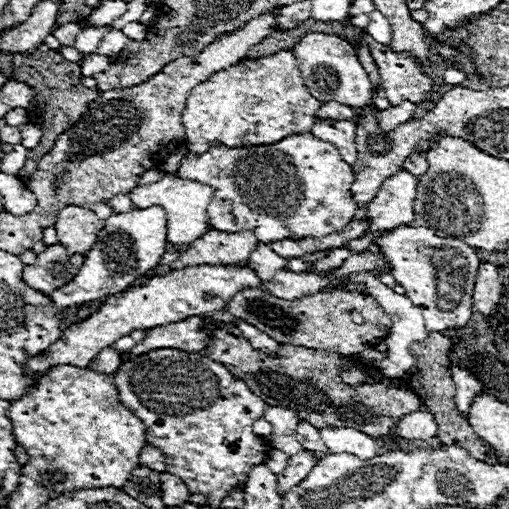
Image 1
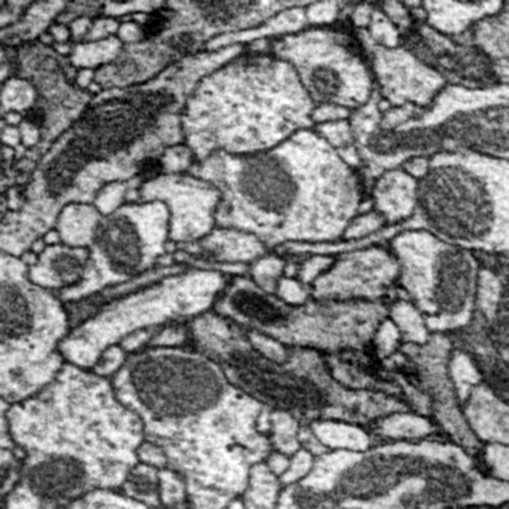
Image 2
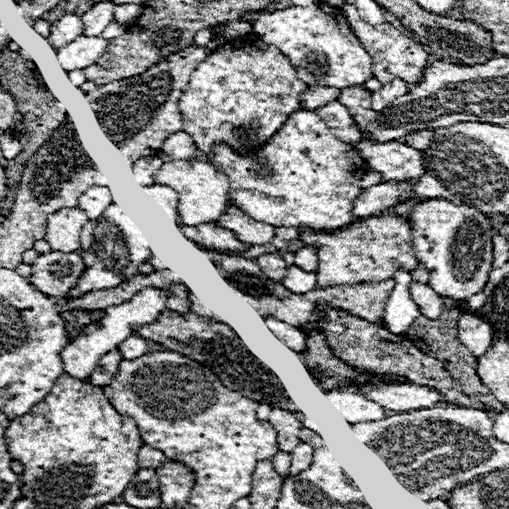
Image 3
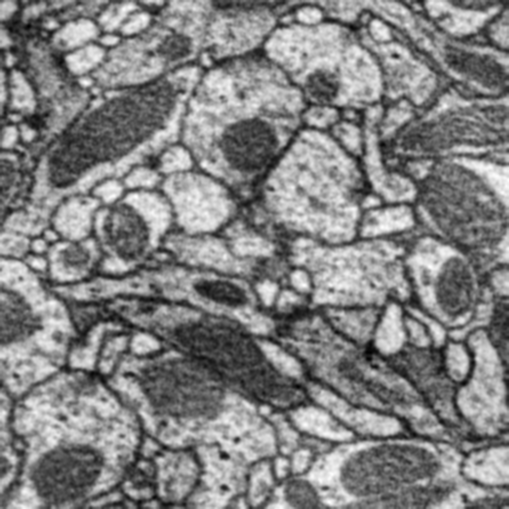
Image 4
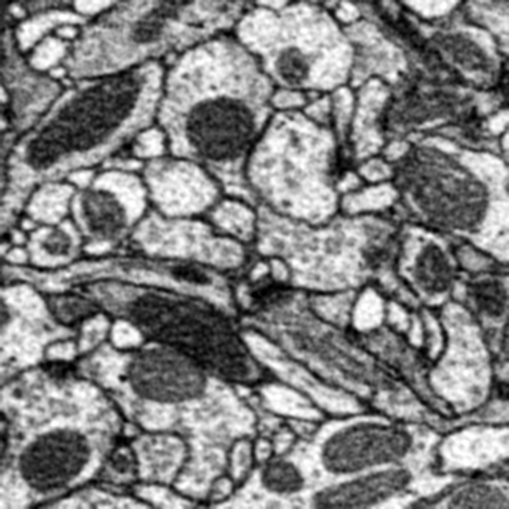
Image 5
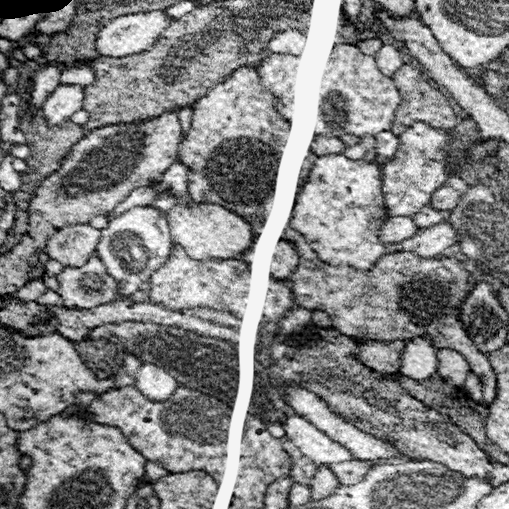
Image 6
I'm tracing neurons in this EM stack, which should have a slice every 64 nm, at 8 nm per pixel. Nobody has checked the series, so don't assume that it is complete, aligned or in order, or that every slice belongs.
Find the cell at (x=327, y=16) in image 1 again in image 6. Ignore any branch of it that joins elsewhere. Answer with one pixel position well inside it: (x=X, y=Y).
(x=289, y=41)

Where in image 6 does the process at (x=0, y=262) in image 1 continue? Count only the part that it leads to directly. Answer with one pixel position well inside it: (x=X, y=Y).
(x=32, y=379)

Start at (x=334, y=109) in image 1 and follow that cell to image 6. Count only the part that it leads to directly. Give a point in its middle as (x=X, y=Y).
(x=324, y=145)

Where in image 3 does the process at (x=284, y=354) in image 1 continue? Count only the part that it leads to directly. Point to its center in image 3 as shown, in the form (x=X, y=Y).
(x=314, y=372)

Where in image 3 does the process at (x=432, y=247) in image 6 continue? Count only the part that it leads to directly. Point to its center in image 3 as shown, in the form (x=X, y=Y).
(x=374, y=200)

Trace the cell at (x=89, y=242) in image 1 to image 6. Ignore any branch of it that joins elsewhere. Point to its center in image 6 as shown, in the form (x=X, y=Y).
(x=75, y=246)

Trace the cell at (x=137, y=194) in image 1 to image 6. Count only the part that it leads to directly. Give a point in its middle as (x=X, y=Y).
(x=207, y=231)

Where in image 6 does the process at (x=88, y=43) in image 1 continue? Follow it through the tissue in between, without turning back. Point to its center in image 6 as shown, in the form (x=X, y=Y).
(x=125, y=36)

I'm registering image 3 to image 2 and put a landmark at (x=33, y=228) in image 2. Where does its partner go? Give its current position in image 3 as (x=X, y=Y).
(x=23, y=239)

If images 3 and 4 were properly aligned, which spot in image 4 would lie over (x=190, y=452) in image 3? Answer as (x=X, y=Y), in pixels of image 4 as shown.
(x=189, y=449)

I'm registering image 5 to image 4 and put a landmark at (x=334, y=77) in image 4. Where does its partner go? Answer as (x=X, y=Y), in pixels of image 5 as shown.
(x=305, y=59)

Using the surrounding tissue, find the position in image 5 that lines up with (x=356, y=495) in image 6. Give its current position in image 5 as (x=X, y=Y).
(x=312, y=449)

